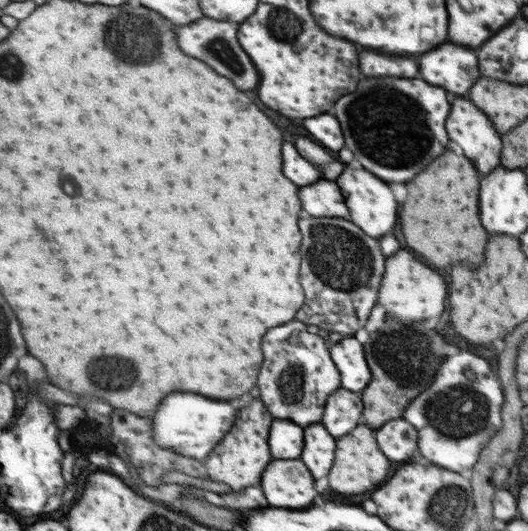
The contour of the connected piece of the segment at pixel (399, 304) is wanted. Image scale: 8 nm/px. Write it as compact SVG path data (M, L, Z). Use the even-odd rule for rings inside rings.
M399 249L395 255L387 257L387 277L383 277L383 293L379 293L379 305L385 307L387 317L407 323L439 317L445 307L445 295L443 277L419 263L411 253Z

